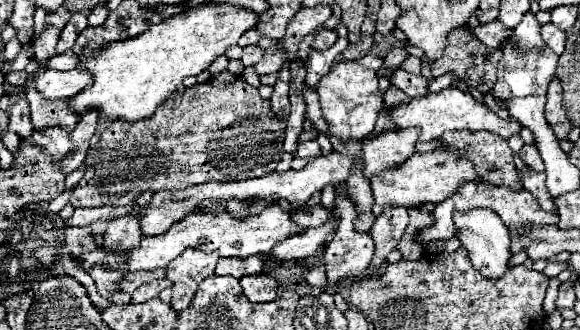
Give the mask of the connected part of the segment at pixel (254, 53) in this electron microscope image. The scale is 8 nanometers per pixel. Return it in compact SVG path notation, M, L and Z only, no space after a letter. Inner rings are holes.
M249 45L249 47L243 49L241 61L243 61L245 67L249 67L249 65L255 65L261 59L261 55L263 55L263 49L259 45Z

